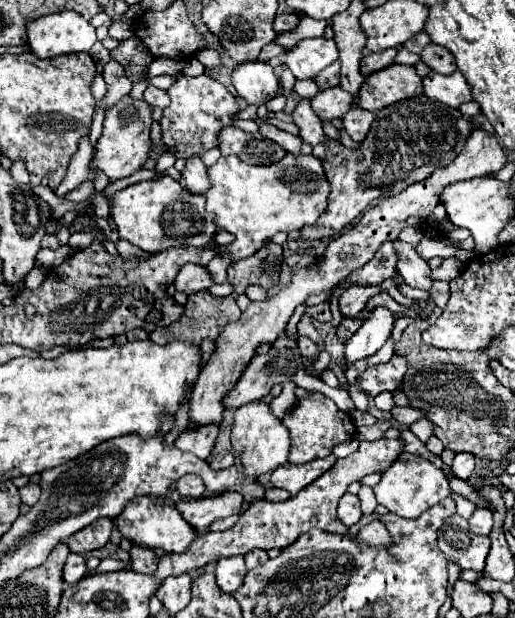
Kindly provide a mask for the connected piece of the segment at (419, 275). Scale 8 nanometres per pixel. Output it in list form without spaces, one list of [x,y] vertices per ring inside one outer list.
[[[395,240],[395,248],[397,248],[397,254],[399,254],[397,272],[403,276],[405,284],[429,292],[431,290],[431,284],[433,284],[429,264],[425,260],[421,260],[417,256],[417,252],[413,250],[413,246],[407,244],[407,242]]]

